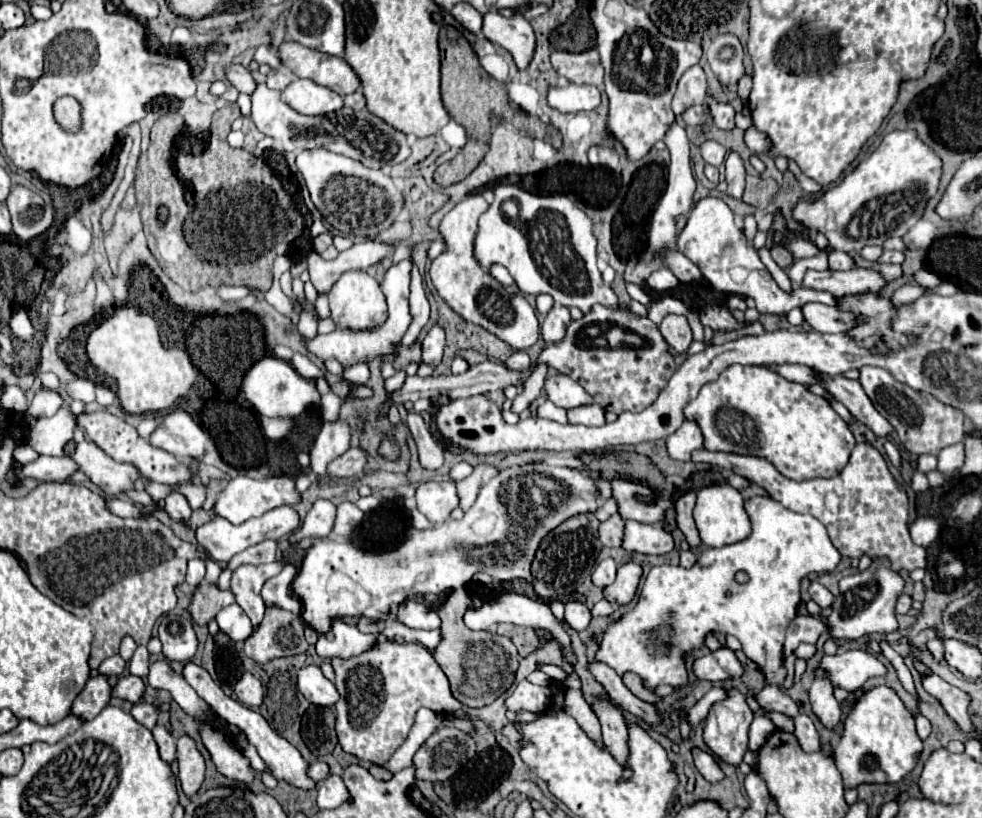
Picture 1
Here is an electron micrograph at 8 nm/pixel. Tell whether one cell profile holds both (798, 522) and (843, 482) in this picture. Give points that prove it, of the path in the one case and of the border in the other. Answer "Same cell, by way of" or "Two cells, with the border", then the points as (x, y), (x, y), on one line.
Two cells, with the border (767, 496), (772, 497), (772, 499), (781, 503), (790, 511), (810, 514), (819, 519), (825, 525), (832, 545), (843, 556)

